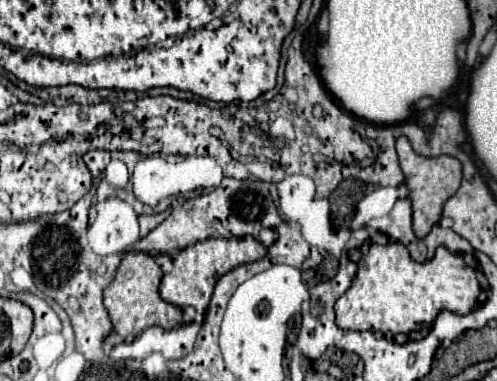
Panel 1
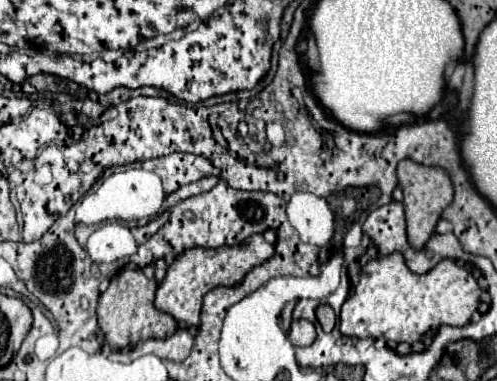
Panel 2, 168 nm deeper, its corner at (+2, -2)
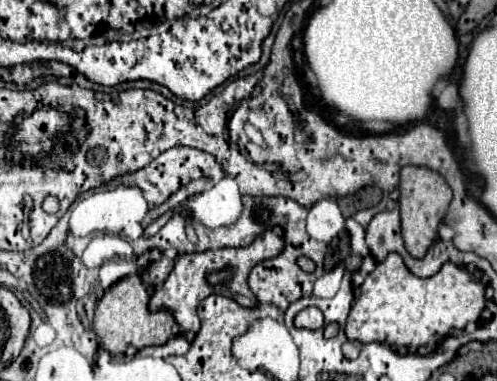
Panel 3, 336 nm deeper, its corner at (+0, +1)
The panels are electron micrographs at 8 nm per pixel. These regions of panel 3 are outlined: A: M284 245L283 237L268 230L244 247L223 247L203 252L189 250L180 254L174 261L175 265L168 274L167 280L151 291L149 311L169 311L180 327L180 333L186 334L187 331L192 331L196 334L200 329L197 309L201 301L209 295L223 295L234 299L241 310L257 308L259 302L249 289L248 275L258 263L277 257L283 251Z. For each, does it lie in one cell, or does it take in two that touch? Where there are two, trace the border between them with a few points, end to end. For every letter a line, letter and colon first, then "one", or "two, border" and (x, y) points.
A: one

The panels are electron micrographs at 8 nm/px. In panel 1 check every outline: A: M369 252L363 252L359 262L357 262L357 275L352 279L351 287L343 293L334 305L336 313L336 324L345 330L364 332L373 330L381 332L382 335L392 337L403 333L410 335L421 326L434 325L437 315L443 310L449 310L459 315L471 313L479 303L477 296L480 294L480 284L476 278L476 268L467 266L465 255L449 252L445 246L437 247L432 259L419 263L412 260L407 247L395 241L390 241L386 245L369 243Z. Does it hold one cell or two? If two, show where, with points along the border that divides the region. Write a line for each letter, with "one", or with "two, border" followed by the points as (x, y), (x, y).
A: one

